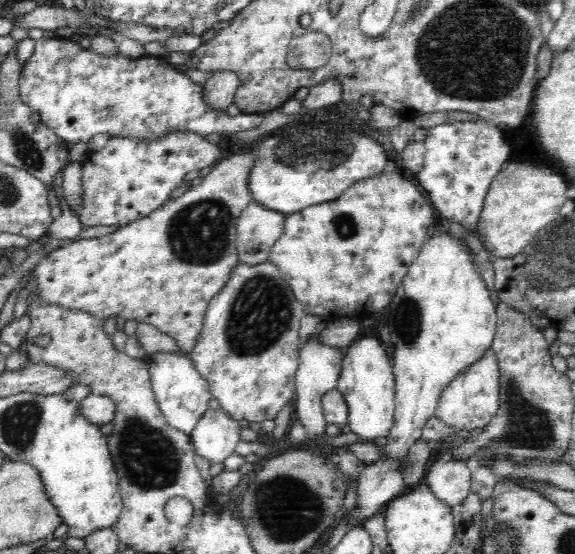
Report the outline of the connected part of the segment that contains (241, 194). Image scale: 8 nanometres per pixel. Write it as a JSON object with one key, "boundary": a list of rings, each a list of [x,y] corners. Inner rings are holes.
{"boundary":[[[242,152],[241,154],[232,155],[231,157],[224,158],[214,165],[212,171],[202,178],[199,185],[190,188],[185,193],[177,198],[168,198],[168,201],[161,205],[154,212],[150,213],[148,217],[131,221],[128,225],[119,227],[113,233],[104,235],[102,237],[90,238],[90,239],[78,239],[73,242],[69,242],[65,246],[54,250],[48,254],[45,258],[40,259],[35,269],[35,275],[37,275],[37,289],[35,299],[40,299],[41,303],[46,306],[60,306],[68,312],[85,312],[90,314],[92,318],[104,321],[104,319],[124,319],[124,321],[130,321],[130,319],[136,319],[138,323],[148,323],[153,325],[158,331],[165,333],[172,337],[173,341],[180,351],[186,355],[190,355],[192,347],[196,345],[196,339],[200,335],[200,329],[202,329],[202,322],[204,322],[205,314],[207,313],[208,303],[215,297],[216,293],[220,291],[226,285],[226,281],[230,280],[232,267],[236,267],[239,263],[239,255],[237,254],[237,219],[238,216],[250,205],[251,195],[249,195],[249,189],[247,188],[247,181],[254,161],[249,161],[249,155],[253,153]]]}

